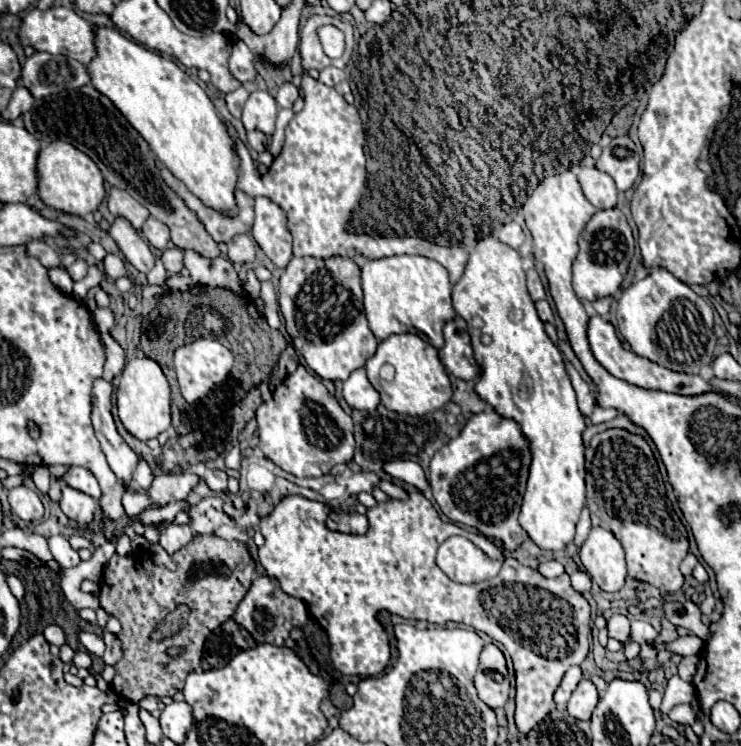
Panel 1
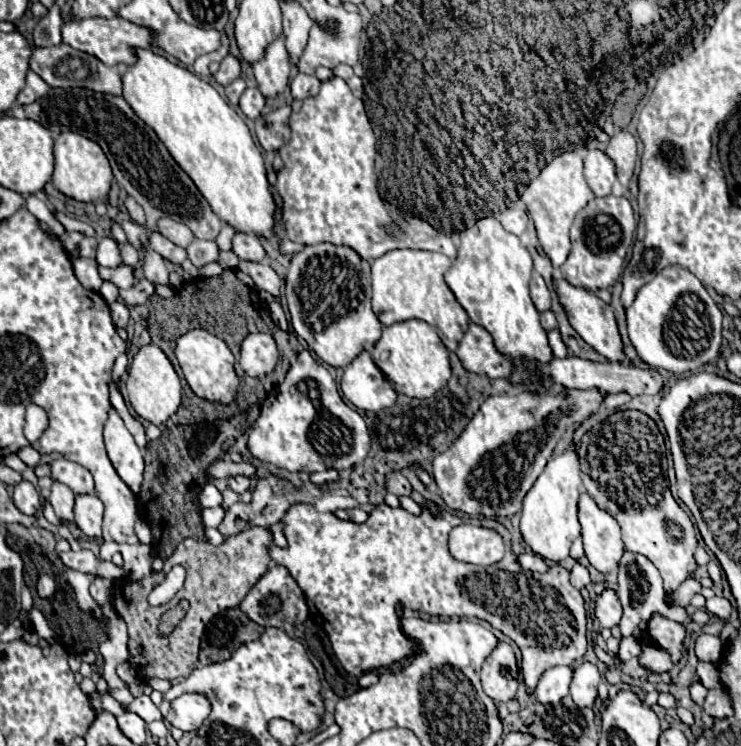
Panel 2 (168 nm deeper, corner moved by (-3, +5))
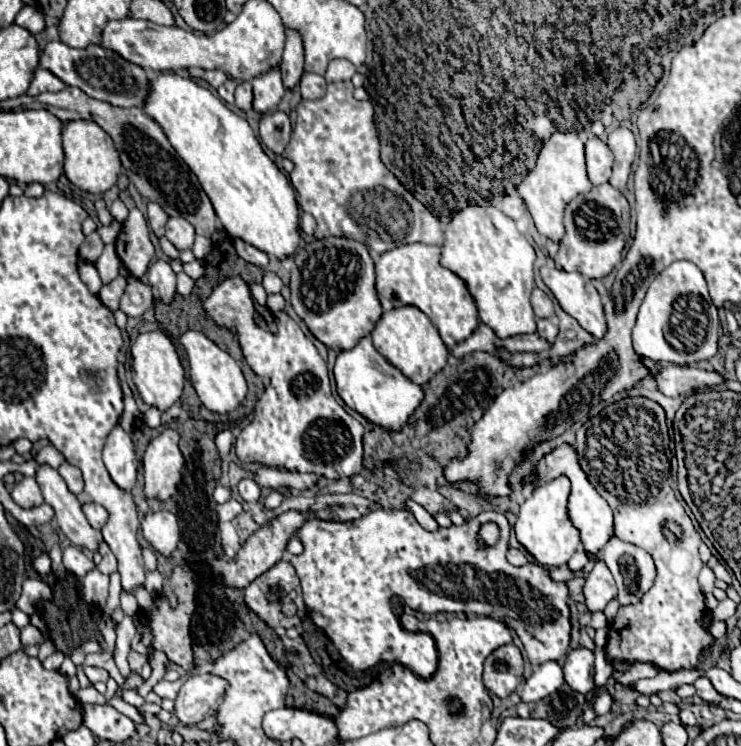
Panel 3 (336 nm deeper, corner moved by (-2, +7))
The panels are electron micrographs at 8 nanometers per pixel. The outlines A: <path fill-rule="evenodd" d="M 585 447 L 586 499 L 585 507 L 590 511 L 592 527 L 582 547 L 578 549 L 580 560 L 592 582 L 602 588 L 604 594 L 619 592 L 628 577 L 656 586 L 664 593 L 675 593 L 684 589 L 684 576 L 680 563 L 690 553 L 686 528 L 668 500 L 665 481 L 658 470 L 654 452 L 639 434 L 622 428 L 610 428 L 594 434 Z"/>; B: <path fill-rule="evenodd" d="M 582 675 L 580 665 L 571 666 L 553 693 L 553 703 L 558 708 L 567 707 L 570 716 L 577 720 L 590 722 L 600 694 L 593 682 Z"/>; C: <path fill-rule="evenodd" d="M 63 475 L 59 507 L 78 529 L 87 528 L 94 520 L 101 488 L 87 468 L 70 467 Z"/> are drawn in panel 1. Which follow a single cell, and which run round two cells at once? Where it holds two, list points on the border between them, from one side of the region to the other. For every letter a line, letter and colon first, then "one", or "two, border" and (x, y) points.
A: two, border (593, 526), (601, 525), (605, 527), (619, 541), (624, 552), (626, 574), (628, 576)
B: two, border (583, 679), (569, 695), (566, 702), (567, 706)
C: two, border (61, 483), (64, 482), (79, 491), (87, 493), (97, 502)

